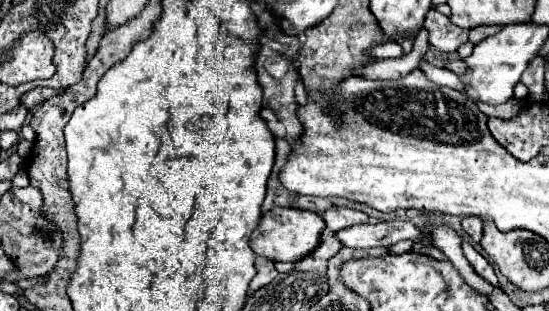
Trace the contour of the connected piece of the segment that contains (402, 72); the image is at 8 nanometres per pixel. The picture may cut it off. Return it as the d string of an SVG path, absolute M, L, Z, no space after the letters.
M423 28L417 34L417 40L413 44L413 52L403 56L403 58L387 58L387 60L375 60L371 64L365 64L357 70L353 70L355 76L367 78L369 80L397 80L407 76L413 68L419 66L419 60L423 58L423 54L427 52L429 46L429 38L427 38L427 30Z

